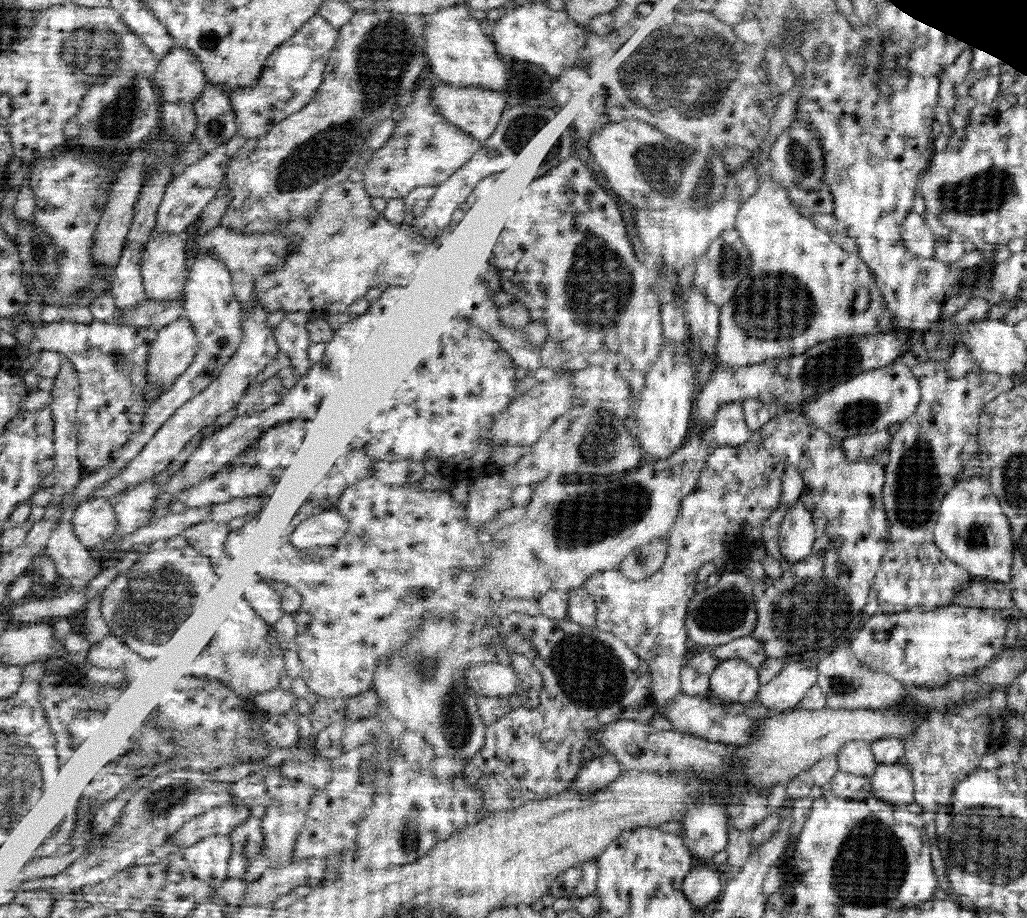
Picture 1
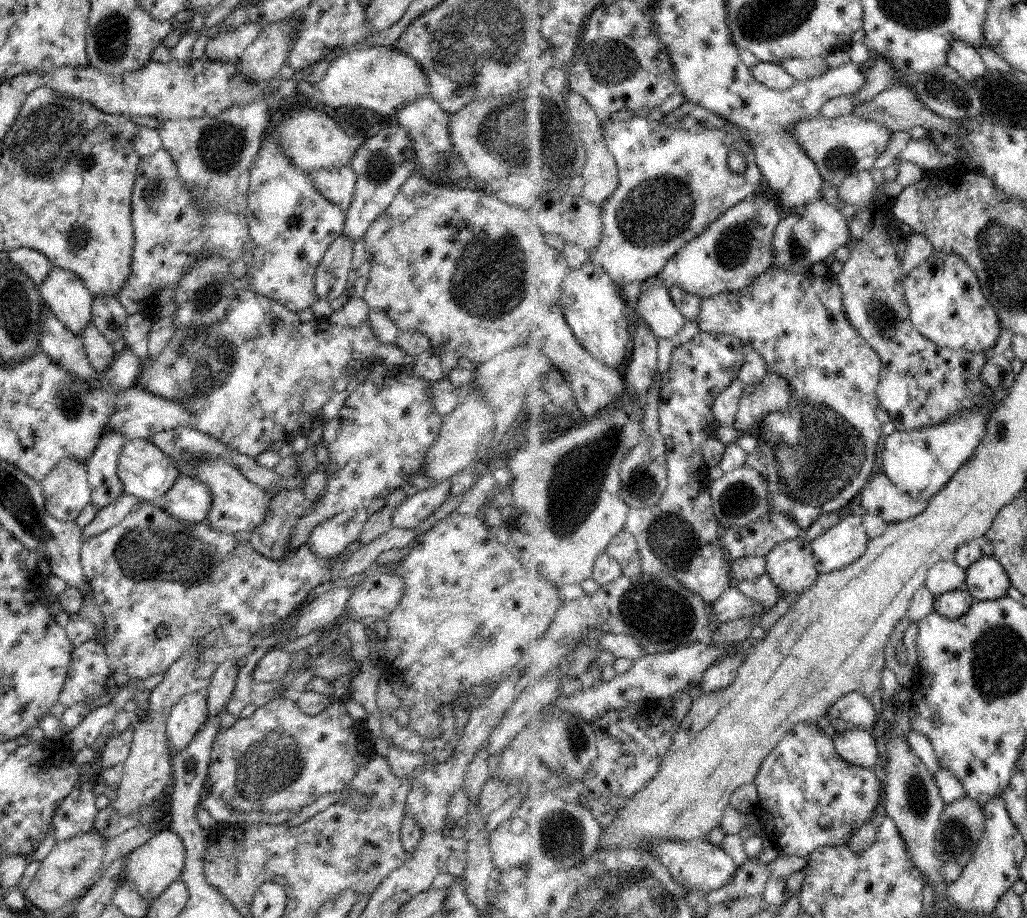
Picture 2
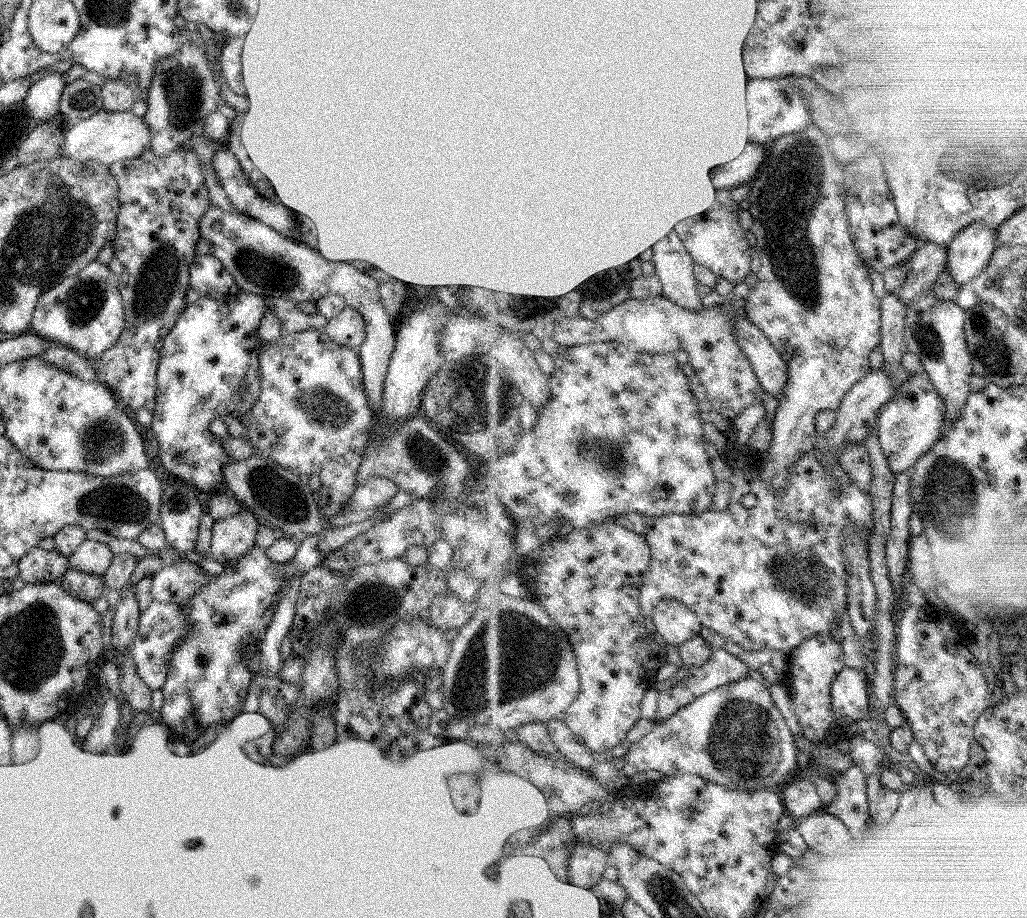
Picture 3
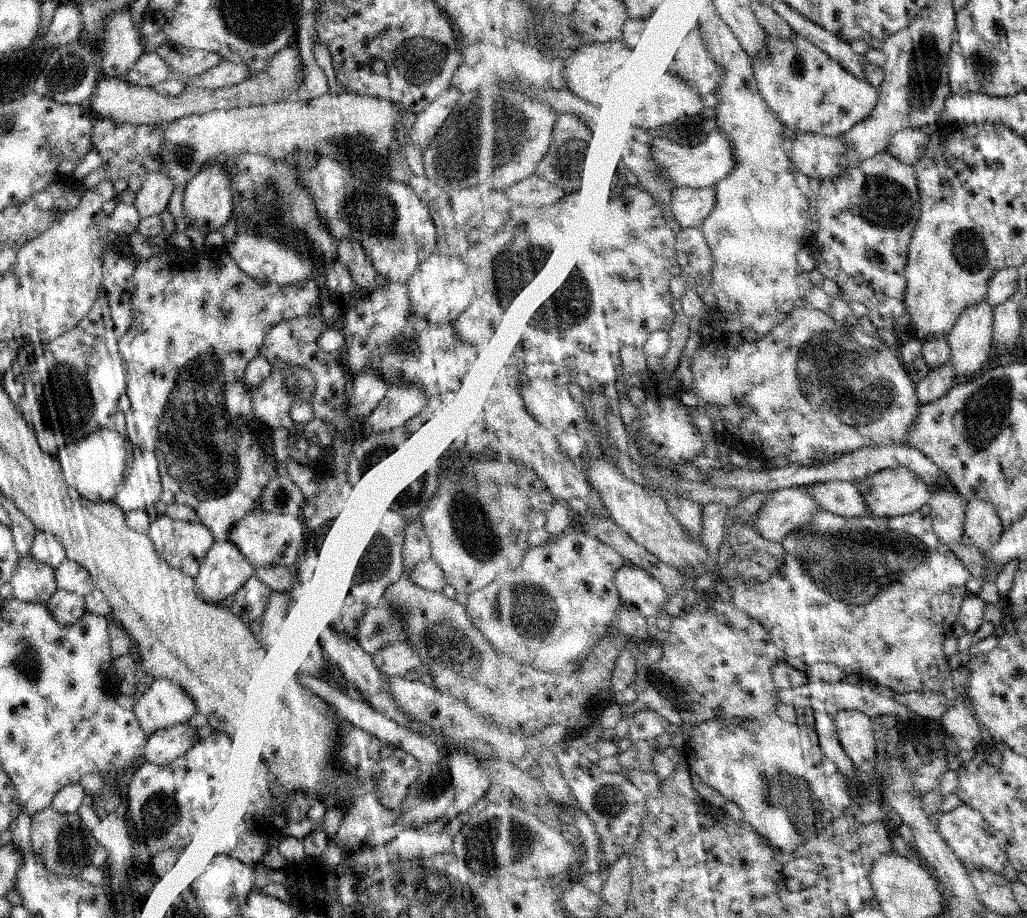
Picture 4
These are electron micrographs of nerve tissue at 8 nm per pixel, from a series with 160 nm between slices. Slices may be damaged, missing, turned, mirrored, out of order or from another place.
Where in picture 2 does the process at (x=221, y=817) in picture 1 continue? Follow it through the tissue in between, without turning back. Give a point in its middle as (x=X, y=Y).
(x=421, y=906)

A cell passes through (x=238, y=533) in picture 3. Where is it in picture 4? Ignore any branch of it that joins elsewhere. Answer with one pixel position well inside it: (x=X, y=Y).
(x=223, y=570)

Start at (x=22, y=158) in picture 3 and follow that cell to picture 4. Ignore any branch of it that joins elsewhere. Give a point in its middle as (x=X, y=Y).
(x=115, y=99)

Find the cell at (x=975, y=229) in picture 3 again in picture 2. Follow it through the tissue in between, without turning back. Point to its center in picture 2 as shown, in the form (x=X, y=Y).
(x=62, y=294)

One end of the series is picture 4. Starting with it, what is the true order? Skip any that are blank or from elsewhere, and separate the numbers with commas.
4, 2, 1, 3

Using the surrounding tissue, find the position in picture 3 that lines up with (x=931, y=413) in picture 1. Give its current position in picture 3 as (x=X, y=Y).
(x=170, y=226)

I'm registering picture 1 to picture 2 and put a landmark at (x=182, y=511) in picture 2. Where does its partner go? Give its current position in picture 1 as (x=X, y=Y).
(x=180, y=344)

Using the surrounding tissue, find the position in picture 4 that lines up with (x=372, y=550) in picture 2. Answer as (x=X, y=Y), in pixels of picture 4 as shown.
(x=663, y=555)

